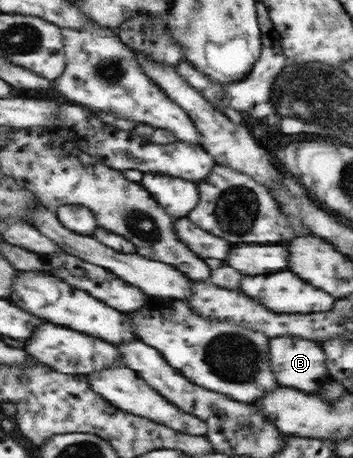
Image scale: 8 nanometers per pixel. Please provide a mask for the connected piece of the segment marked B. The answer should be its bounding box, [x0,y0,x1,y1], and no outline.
[270,336,332,392]

